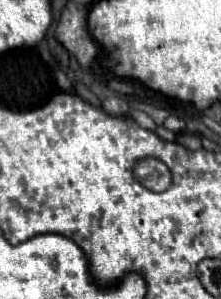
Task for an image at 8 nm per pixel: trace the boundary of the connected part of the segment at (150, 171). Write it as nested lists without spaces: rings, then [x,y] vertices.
[[[140,158],[132,170],[134,178],[152,192],[164,192],[172,182],[168,166],[158,158]]]

